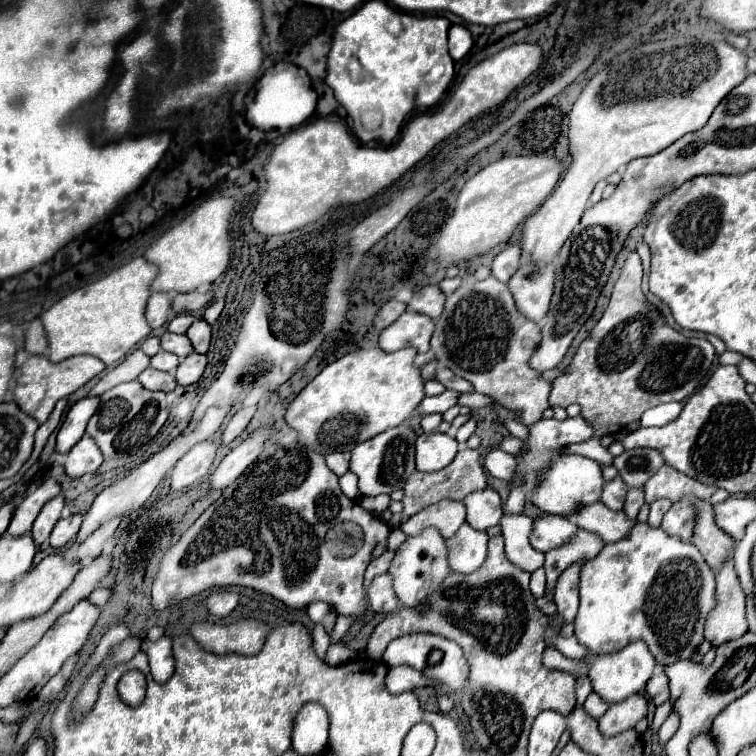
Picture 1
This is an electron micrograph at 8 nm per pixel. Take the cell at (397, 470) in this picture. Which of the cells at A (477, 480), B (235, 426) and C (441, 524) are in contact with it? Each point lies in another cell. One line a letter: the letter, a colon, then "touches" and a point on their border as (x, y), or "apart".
A: touches (408, 478)
B: apart
C: apart

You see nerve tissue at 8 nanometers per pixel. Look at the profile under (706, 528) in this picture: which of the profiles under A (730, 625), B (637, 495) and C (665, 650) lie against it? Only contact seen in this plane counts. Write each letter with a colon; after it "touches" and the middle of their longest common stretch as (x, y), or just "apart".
A: touches (723, 565)
B: apart
C: touches (703, 556)

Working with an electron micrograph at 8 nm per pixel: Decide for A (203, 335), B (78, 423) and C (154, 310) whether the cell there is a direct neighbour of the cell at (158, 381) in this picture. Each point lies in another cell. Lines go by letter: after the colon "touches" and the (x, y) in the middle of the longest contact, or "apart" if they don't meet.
A: apart
B: apart
C: apart

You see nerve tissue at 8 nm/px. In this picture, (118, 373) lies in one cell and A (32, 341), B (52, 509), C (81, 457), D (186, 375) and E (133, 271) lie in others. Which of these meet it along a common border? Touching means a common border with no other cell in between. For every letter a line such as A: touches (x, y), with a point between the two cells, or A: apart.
A: apart
B: apart
C: apart
D: apart
E: touches (123, 357)

